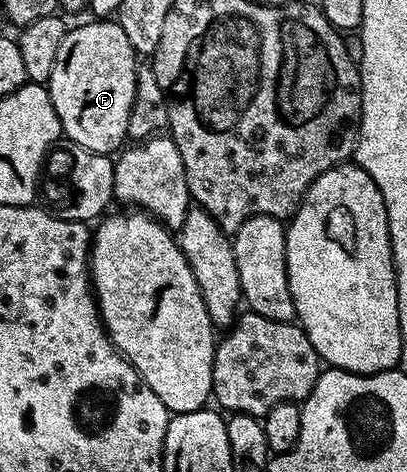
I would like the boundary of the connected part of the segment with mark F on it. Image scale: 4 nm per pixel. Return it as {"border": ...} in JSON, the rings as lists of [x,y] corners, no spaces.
{"border":[[[117,20],[90,21],[94,22],[86,22],[75,30],[74,27],[67,29],[64,40],[60,40],[60,52],[56,52],[56,64],[52,64],[48,89],[63,135],[92,152],[113,155],[123,149],[128,138],[128,116],[136,96],[140,58],[132,44],[128,44],[128,36],[124,36],[124,28],[120,28]]]}

